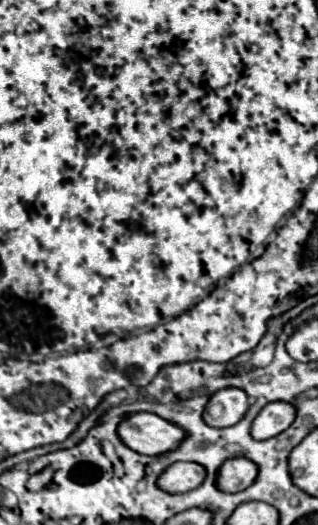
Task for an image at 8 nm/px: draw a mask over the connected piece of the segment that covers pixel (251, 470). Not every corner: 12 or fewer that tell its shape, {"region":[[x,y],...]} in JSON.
{"region":[[232,458],[218,472],[218,488],[240,492],[254,484],[258,466]]}

